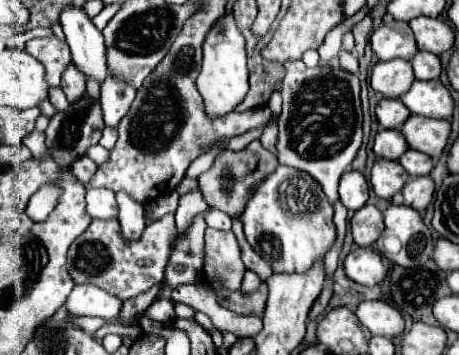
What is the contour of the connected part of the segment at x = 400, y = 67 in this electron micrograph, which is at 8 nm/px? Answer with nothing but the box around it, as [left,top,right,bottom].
[370,59,416,99]

